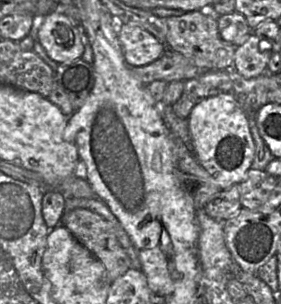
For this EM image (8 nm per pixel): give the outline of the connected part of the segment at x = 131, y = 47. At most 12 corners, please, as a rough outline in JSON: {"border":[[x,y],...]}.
{"border":[[137,24],[119,32],[125,61],[149,65],[167,49]]}

